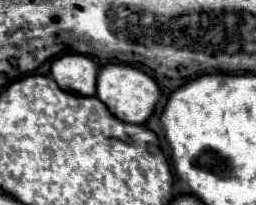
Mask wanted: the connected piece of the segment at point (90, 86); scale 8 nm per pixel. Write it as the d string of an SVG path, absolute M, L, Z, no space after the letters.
M64 54L52 62L50 68L56 84L72 94L94 96L96 94L96 64L82 54Z

